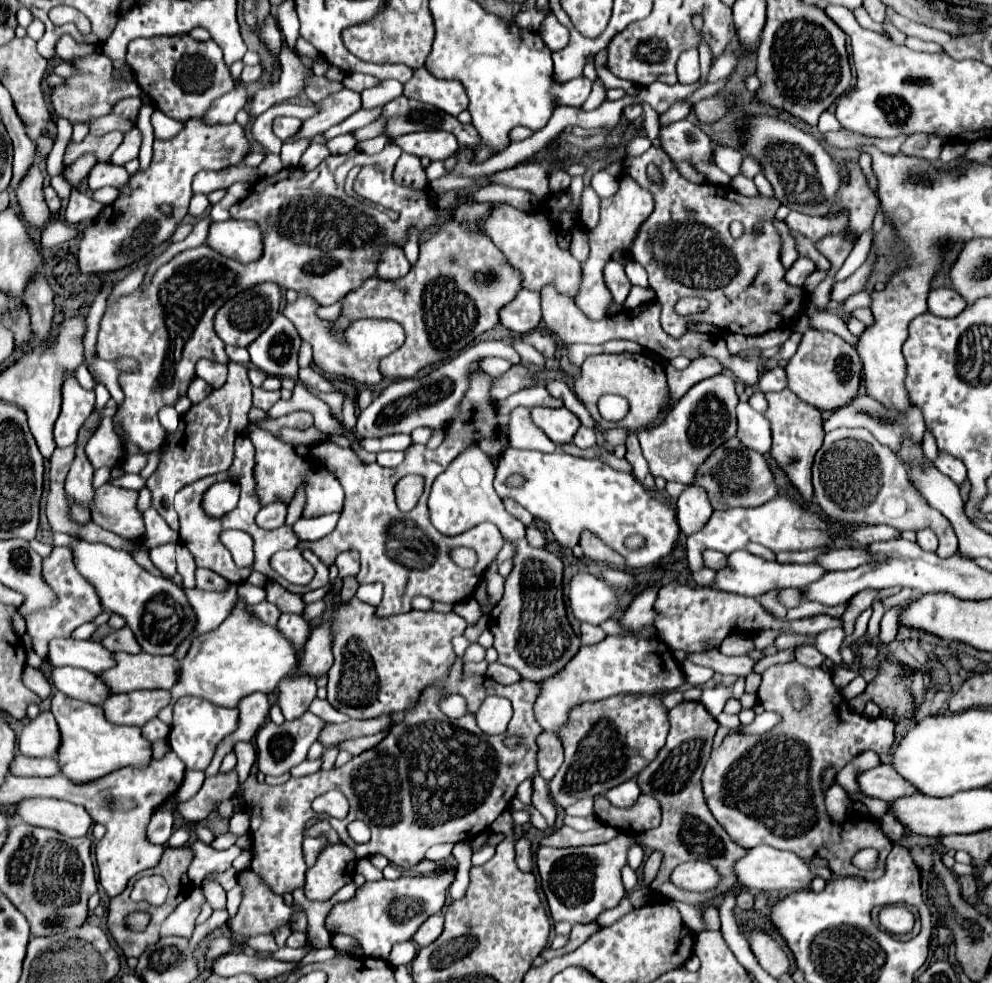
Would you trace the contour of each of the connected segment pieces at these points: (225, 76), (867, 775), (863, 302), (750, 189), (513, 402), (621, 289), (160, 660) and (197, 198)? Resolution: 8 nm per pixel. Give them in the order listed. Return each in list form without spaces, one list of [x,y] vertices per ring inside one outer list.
[[[178,34],[178,36],[152,36],[152,38],[136,38],[128,44],[128,54],[126,54],[126,62],[132,66],[134,78],[138,82],[138,86],[142,88],[142,92],[150,98],[150,102],[156,106],[158,102],[158,110],[162,110],[166,116],[174,118],[174,120],[188,120],[192,116],[204,116],[210,110],[210,104],[224,96],[226,92],[230,92],[234,88],[234,80],[222,60],[222,50],[218,48],[218,44],[214,40],[206,40],[206,42],[196,42],[190,34]]]
[[[880,764],[878,768],[872,768],[868,772],[864,772],[858,778],[860,790],[866,796],[872,798],[880,798],[886,802],[894,802],[902,796],[914,796],[920,794],[908,780],[904,780],[892,766],[888,764]]]
[[[860,292],[860,294],[854,294],[850,296],[846,302],[844,302],[844,310],[852,312],[856,308],[870,308],[870,294],[868,292]]]
[[[734,176],[732,178],[732,184],[730,184],[738,194],[742,194],[742,196],[756,196],[758,194],[758,190],[756,190],[756,186],[754,186],[754,182],[750,180],[750,178],[744,178],[744,176]]]
[[[536,386],[536,388],[528,388],[528,390],[520,390],[514,396],[506,398],[504,402],[500,402],[504,408],[508,408],[510,412],[516,406],[526,406],[526,408],[536,408],[536,406],[548,406],[548,408],[556,408],[562,406],[562,400],[552,398],[544,386]]]
[[[614,260],[606,262],[606,266],[604,266],[604,282],[616,304],[622,304],[632,288],[632,284],[624,272],[624,266]]]
[[[116,652],[116,666],[102,672],[112,692],[172,688],[178,682],[180,662],[174,656],[150,656],[148,652]]]
[[[194,194],[192,202],[190,202],[190,212],[188,214],[192,218],[198,218],[198,216],[202,216],[206,212],[206,208],[208,208],[208,196],[206,194]]]

